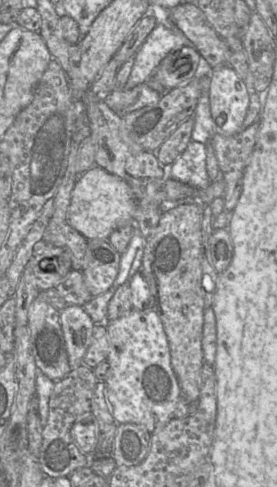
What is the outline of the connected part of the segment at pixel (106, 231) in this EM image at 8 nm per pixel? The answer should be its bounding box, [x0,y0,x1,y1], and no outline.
[67,166,136,240]

